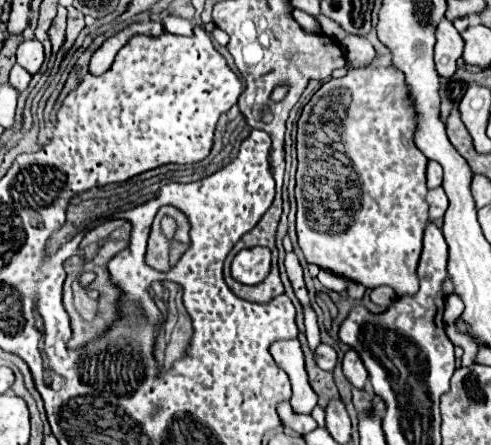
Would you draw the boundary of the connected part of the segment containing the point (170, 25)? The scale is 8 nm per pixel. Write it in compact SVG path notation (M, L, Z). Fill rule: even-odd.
M168 16L162 20L166 32L170 34L180 34L180 36L192 36L194 34L194 26L184 20L184 18L178 18L178 16Z

